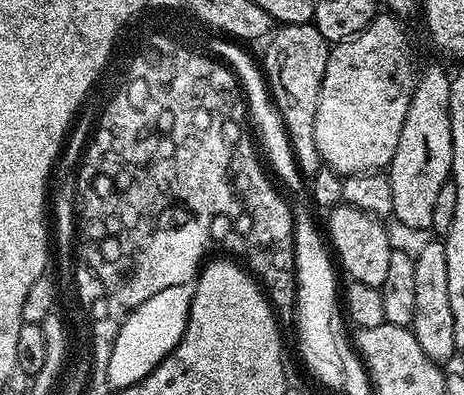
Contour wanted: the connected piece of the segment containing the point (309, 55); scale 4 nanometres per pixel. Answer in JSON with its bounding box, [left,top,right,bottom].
[264,22,331,176]

